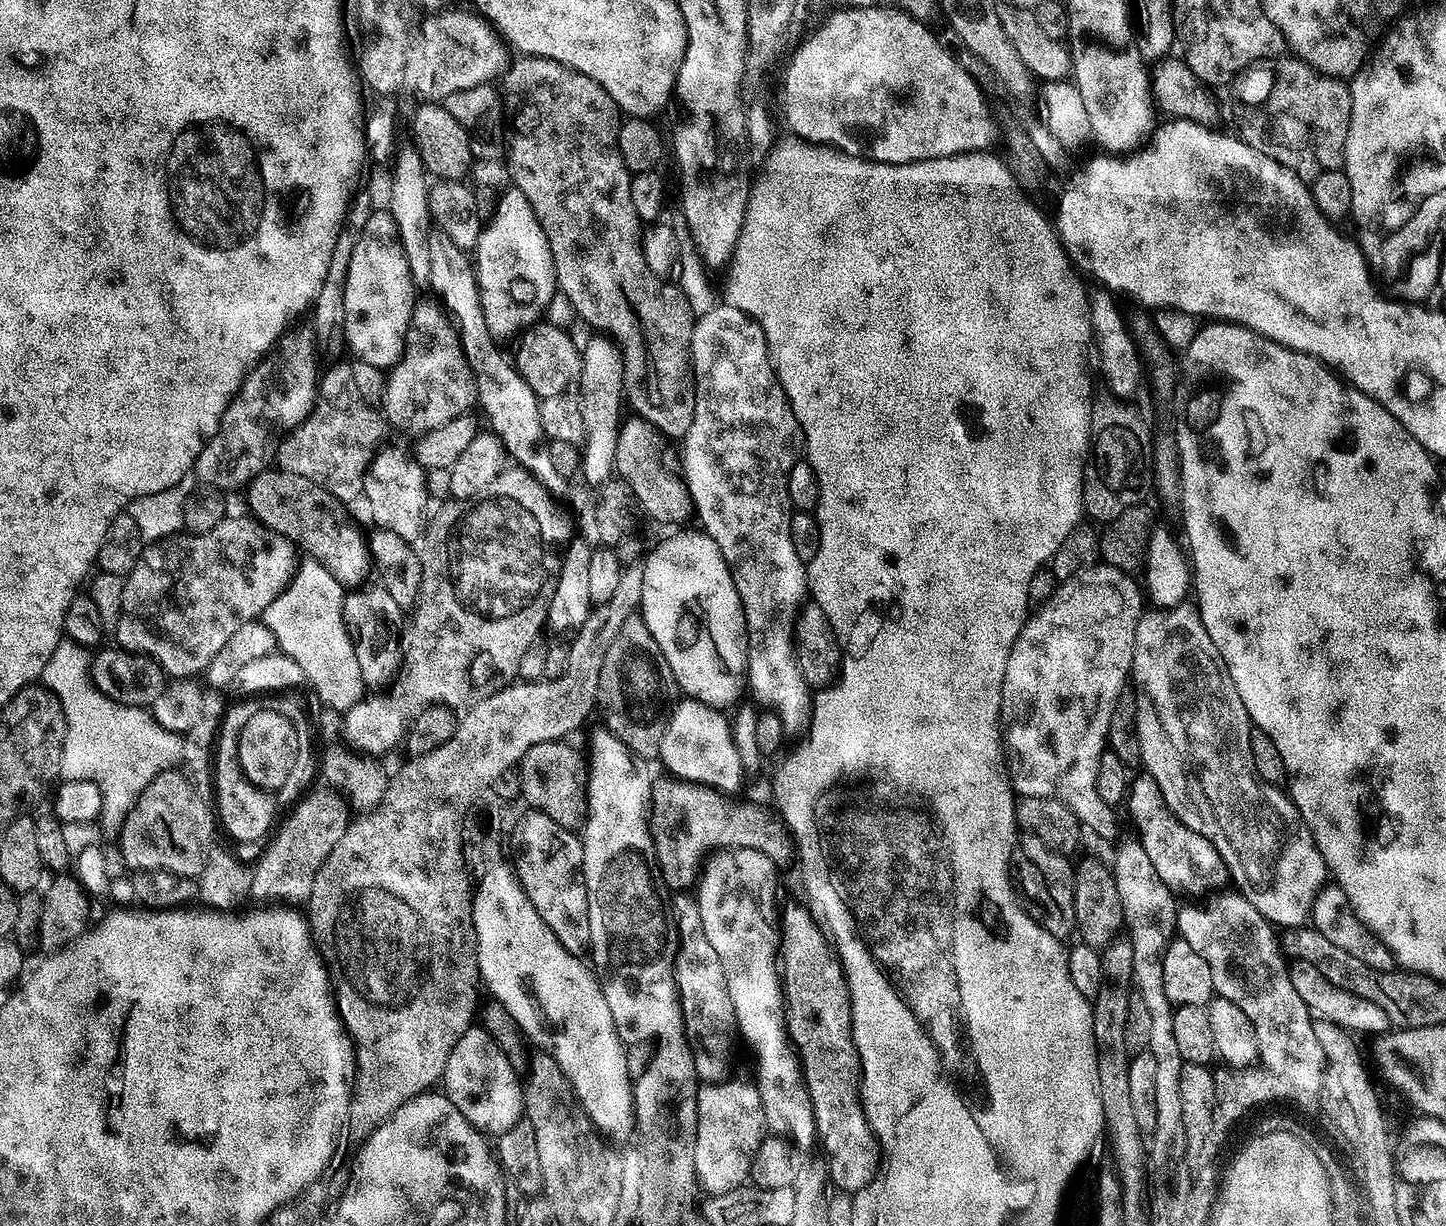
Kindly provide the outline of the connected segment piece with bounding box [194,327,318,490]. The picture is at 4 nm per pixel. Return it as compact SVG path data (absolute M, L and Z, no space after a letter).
M311 327L295 328L285 332L272 345L271 352L249 372L232 401L226 406L214 438L208 440L202 454L196 459L194 475L200 484L209 484L211 488L221 490L243 489L259 472L265 471L275 461L276 447L280 445L282 437L293 428L297 428L311 414L318 395L318 368L316 372L318 336Z

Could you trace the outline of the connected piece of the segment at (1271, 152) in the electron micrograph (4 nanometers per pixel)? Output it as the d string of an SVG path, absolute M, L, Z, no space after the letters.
M1277 58L1254 66L1235 83L1236 100L1240 103L1236 108L1236 124L1240 127L1238 135L1254 150L1286 166L1299 180L1311 182L1318 178L1318 174L1335 172L1344 167L1352 90L1343 79L1322 74L1299 58L1284 59Z

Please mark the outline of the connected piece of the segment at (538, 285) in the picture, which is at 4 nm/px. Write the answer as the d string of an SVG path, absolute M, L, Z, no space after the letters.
M508 186L499 193L496 212L481 227L474 249L474 265L490 334L497 338L515 337L543 317L540 315L558 292L554 258L550 254L550 242L546 242L546 234L522 190Z

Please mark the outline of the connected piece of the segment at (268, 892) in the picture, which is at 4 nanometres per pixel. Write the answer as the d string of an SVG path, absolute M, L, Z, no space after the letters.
M331 790L314 791L309 791L291 809L293 812L285 818L284 825L282 820L275 829L274 835L255 861L251 899L300 906L307 901L310 890L314 890L314 878L322 862L326 862L330 850L338 846L338 838L342 838L350 823L350 810L344 796Z

